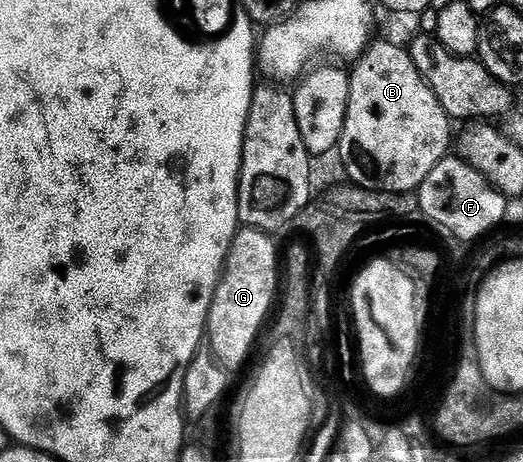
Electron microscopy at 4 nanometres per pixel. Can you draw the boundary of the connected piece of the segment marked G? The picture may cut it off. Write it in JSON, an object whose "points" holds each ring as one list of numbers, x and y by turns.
{"points":[[256,227,236,231,235,239,227,250,223,273,215,287,211,312,207,314,205,339,215,362,231,373,250,357,251,346,271,311,271,298,277,295,281,259,275,256,275,243,271,239,274,238,268,232,259,231]]}

